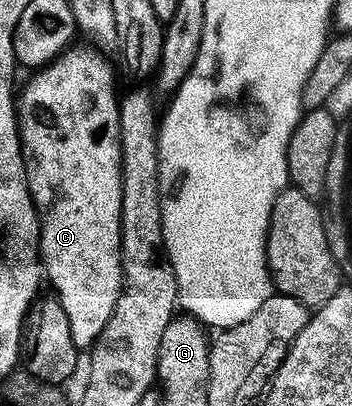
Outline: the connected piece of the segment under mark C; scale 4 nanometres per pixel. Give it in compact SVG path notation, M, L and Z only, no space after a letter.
M78 44L70 45L68 48L61 51L48 66L40 67L36 71L37 74L25 86L25 91L20 91L19 101L17 103L17 125L21 132L21 157L25 159L25 175L27 176L27 184L29 185L29 194L33 198L33 204L37 207L41 217L41 245L39 247L39 257L43 267L44 277L47 282L50 282L52 293L57 295L57 298L63 304L63 312L67 312L67 320L71 320L71 340L75 340L78 351L85 352L92 347L93 343L97 341L97 337L103 332L103 328L107 324L107 320L111 320L113 309L117 303L117 298L121 294L121 190L123 183L123 167L121 164L121 102L119 101L119 94L117 96L117 78L113 75L113 66L104 58L100 49L89 46L77 46Z

